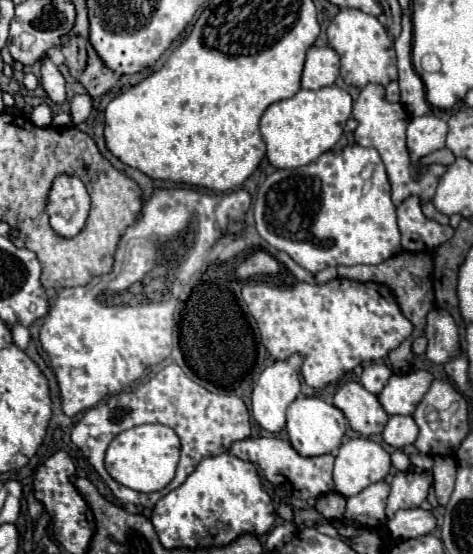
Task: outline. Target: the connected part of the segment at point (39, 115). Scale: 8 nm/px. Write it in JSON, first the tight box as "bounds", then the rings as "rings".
{"bounds":[30,104,52,128],"rings":[[[40,104],[38,108],[34,108],[34,110],[32,110],[30,120],[32,120],[36,126],[46,128],[46,126],[50,126],[50,120],[52,120],[52,110],[50,110],[46,104]]]}

